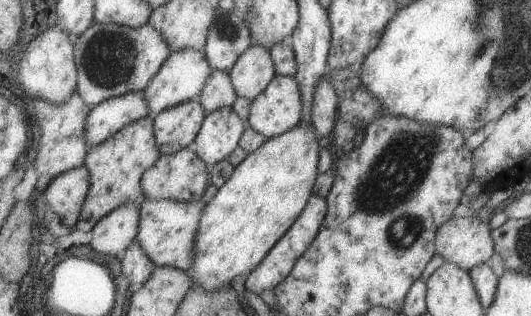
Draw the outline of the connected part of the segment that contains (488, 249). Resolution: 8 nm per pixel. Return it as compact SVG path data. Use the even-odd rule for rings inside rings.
M477 215L463 218L450 217L435 233L435 253L442 256L444 261L453 263L468 270L478 264L487 263L486 260L494 252L491 229L487 220L481 220Z

